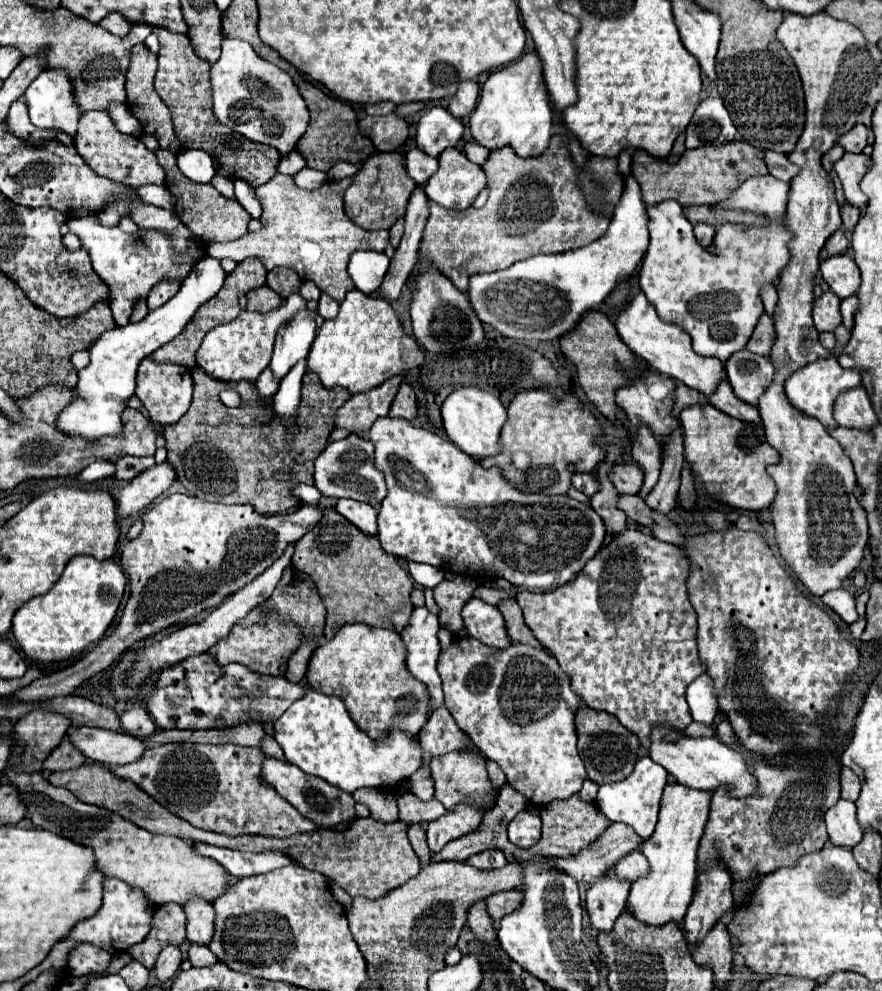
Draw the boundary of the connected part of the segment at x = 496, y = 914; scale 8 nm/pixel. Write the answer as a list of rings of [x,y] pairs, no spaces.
[[[511,890],[511,892],[497,892],[487,898],[487,910],[491,918],[503,918],[511,914],[519,904],[523,902],[523,892],[521,890]]]

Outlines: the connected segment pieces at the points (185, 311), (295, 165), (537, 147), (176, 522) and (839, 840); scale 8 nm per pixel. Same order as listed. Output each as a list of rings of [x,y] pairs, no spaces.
[[[203,256],[203,260],[199,260],[199,264],[195,264],[195,268],[189,272],[187,280],[183,280],[181,290],[169,302],[149,312],[137,324],[117,326],[109,332],[103,332],[89,350],[91,364],[79,372],[79,382],[75,386],[77,398],[73,398],[73,402],[59,414],[57,428],[69,436],[81,436],[89,442],[97,440],[99,436],[119,436],[123,428],[121,412],[127,408],[127,400],[135,392],[137,366],[151,352],[155,352],[157,348],[171,342],[183,332],[187,322],[199,310],[199,306],[211,300],[223,288],[225,276],[227,274],[221,268],[221,260]]]
[[[297,150],[289,152],[287,156],[281,156],[279,162],[281,162],[281,164],[277,164],[277,172],[281,172],[281,174],[289,174],[289,176],[295,176],[301,168],[307,166],[307,162],[303,160],[303,156],[299,156]]]
[[[537,52],[523,54],[519,60],[495,70],[485,80],[477,108],[471,114],[469,128],[473,138],[489,150],[511,146],[521,158],[531,158],[545,152],[551,138],[553,112],[543,82],[543,62]]]
[[[187,494],[161,498],[143,514],[145,526],[139,538],[127,542],[123,548],[121,564],[129,576],[131,596],[113,634],[71,666],[21,688],[11,696],[11,702],[41,702],[53,696],[73,694],[77,686],[109,668],[135,642],[187,622],[203,610],[217,608],[225,598],[267,570],[289,544],[297,542],[321,518],[323,508],[319,504],[303,504],[297,512],[285,516],[261,516],[247,504],[225,506]]]
[[[841,798],[833,808],[829,808],[825,814],[825,824],[827,824],[829,840],[835,846],[853,848],[863,838],[863,830],[855,814],[855,804],[849,800]]]

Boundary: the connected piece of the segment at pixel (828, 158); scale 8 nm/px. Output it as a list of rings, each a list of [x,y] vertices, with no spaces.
[[[835,144],[825,156],[823,156],[823,168],[827,170],[827,172],[831,172],[831,168],[833,168],[833,164],[839,160],[839,156],[843,156],[843,148],[839,146],[839,144]]]

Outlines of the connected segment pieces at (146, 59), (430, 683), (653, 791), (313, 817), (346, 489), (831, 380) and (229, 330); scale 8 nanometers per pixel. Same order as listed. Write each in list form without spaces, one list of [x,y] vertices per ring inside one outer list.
[[[137,44],[133,48],[131,66],[129,66],[129,72],[127,72],[127,104],[133,110],[133,114],[137,116],[137,120],[143,124],[143,130],[147,134],[155,136],[163,150],[169,150],[169,152],[177,154],[181,150],[181,142],[173,132],[173,122],[171,122],[169,108],[163,104],[163,100],[157,96],[157,92],[153,88],[155,72],[157,72],[157,56],[153,52],[149,52],[145,44]]]
[[[425,606],[415,608],[411,614],[411,620],[407,628],[399,634],[405,648],[407,658],[405,664],[413,676],[419,676],[421,682],[425,682],[429,692],[429,710],[433,712],[443,704],[443,690],[441,690],[441,678],[437,674],[437,658],[441,652],[441,644],[437,638],[439,632],[439,620],[433,616]]]
[[[643,756],[643,758],[637,760],[633,772],[631,772],[623,782],[603,784],[603,786],[599,788],[599,794],[597,794],[595,804],[597,804],[597,808],[599,808],[611,822],[625,822],[625,824],[629,824],[629,826],[639,834],[641,844],[643,844],[643,840],[649,840],[651,834],[653,834],[653,830],[655,830],[657,814],[659,814],[659,796],[661,796],[665,784],[667,784],[667,772],[665,772],[665,768],[661,768],[659,764],[655,764],[649,756]]]
[[[267,756],[263,762],[263,778],[281,794],[287,802],[291,802],[305,818],[315,822],[321,828],[335,828],[343,822],[353,822],[355,816],[355,800],[349,792],[343,792],[331,784],[327,784],[323,778],[309,776],[301,768],[295,768],[289,762],[281,762],[277,758]]]
[[[347,436],[345,440],[331,442],[315,460],[315,486],[323,496],[353,498],[367,504],[381,504],[387,496],[383,472],[375,466],[375,446],[361,436]]]
[[[831,352],[829,358],[819,358],[803,368],[799,368],[797,372],[793,372],[789,378],[787,378],[787,398],[789,402],[799,408],[801,412],[805,412],[807,416],[813,416],[817,418],[823,426],[837,426],[835,420],[833,420],[833,414],[831,414],[831,408],[833,408],[833,402],[835,398],[839,396],[839,392],[845,392],[849,388],[855,388],[861,384],[861,374],[855,370],[855,368],[841,368],[839,362],[837,362],[837,356],[833,356],[835,352]]]
[[[291,294],[287,298],[287,304],[283,304],[281,308],[269,312],[269,314],[259,314],[259,312],[249,312],[249,310],[241,310],[239,318],[229,322],[229,324],[221,324],[215,326],[213,330],[207,332],[207,336],[201,342],[201,348],[197,350],[197,364],[213,378],[217,380],[225,380],[225,382],[237,382],[237,380],[249,380],[255,382],[257,376],[269,366],[271,362],[271,352],[273,352],[273,340],[277,330],[289,322],[289,318],[299,312],[305,310],[307,302],[299,296],[299,294]]]

